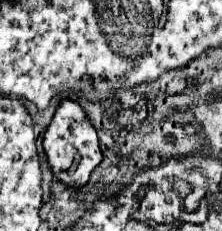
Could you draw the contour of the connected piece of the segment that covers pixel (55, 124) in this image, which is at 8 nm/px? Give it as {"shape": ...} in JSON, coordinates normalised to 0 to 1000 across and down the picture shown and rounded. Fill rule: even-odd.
{"shape":[[[279,429],[279,446],[261,455],[261,472],[234,506],[234,532],[216,541],[207,584],[198,584],[198,645],[207,645],[216,706],[225,706],[252,775],[315,810],[387,801],[423,723],[459,697],[432,558],[396,524],[378,472],[324,429]]]}

